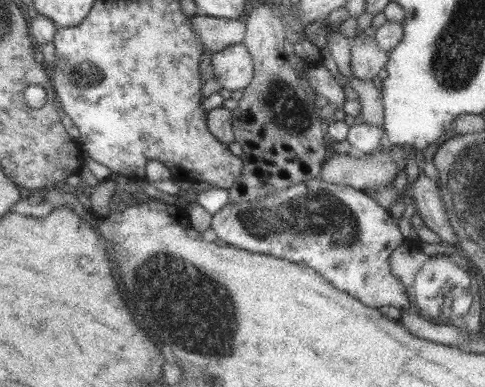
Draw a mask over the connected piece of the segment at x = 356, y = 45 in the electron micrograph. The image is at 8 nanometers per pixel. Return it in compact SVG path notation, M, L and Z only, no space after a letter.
M364 33L351 39L350 53L350 70L362 80L372 80L388 61L388 53L379 50L374 38Z

